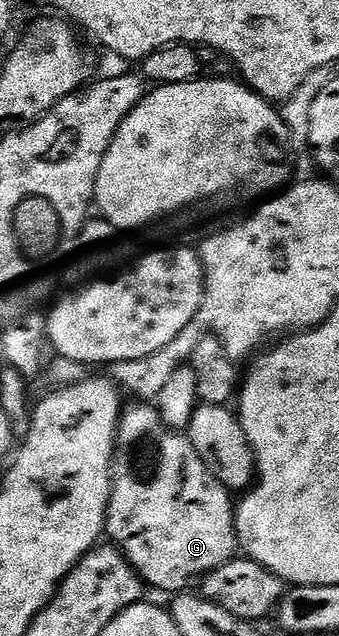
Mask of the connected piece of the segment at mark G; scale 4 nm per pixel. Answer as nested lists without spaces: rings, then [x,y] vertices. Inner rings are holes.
[[[136,405],[123,412],[117,436],[118,450],[114,456],[114,482],[108,506],[106,535],[124,552],[129,565],[135,567],[149,588],[184,593],[192,579],[216,571],[231,559],[237,558],[236,507],[233,492],[227,491],[206,469],[206,461],[198,457],[187,434],[168,427],[159,410],[152,405]]]

